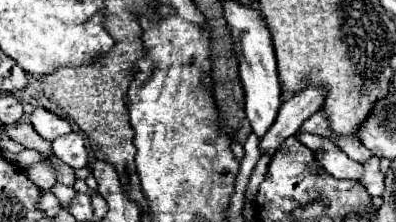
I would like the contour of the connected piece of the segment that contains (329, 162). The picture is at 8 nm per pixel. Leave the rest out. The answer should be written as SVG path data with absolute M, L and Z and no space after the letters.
M297 131L297 139L307 145L311 151L319 151L321 165L325 167L327 173L331 173L337 179L355 179L359 181L363 175L363 165L349 159L339 147L335 147L329 139L321 139L321 135L311 135L305 131Z

